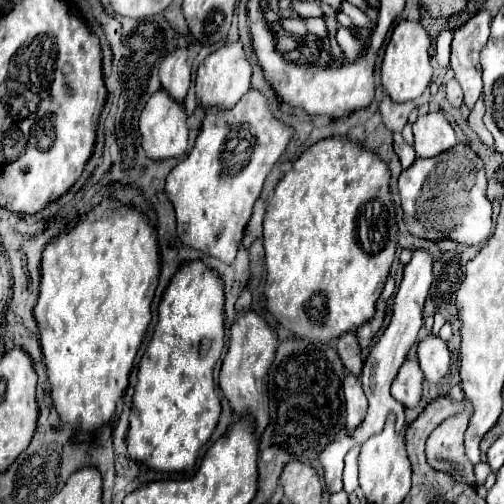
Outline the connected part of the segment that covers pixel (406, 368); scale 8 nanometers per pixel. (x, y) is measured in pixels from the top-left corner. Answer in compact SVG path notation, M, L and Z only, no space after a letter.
M406 359L392 383L392 397L404 407L414 407L422 395L422 381L424 375L418 359Z

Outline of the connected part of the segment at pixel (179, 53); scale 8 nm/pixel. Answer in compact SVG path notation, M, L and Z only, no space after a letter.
M178 47L172 53L168 53L168 57L164 57L164 61L160 63L162 87L176 101L182 101L188 93L190 79L192 79L192 69L188 65L188 49Z

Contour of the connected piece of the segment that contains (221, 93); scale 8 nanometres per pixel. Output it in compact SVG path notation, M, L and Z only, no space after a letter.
M240 39L224 43L220 49L210 53L196 71L196 97L204 107L234 107L242 95L250 89L250 77L252 77L252 65L248 61L248 55L244 51L244 45Z

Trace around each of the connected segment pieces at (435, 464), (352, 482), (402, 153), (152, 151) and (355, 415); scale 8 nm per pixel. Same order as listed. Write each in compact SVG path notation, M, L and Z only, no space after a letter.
M466 401L464 413L442 421L426 441L426 457L432 469L452 473L458 481L476 485L472 465L464 455L464 433L472 417L472 403Z
M360 445L352 447L350 453L346 455L346 465L344 465L344 491L352 493L358 485L358 455L360 455Z
M394 133L394 151L400 157L400 163L402 163L404 169L408 169L414 163L414 159L416 159L414 147L408 145L400 133Z
M158 89L148 99L148 105L144 107L144 111L140 115L140 133L142 133L142 147L150 159L162 161L166 157L184 155L184 151L188 147L188 133L190 133L186 107L182 103L172 101L172 97L168 97L168 93L164 93L164 89Z
M346 371L344 379L344 397L346 397L346 429L354 429L364 419L368 409L368 401L364 397L360 379Z

